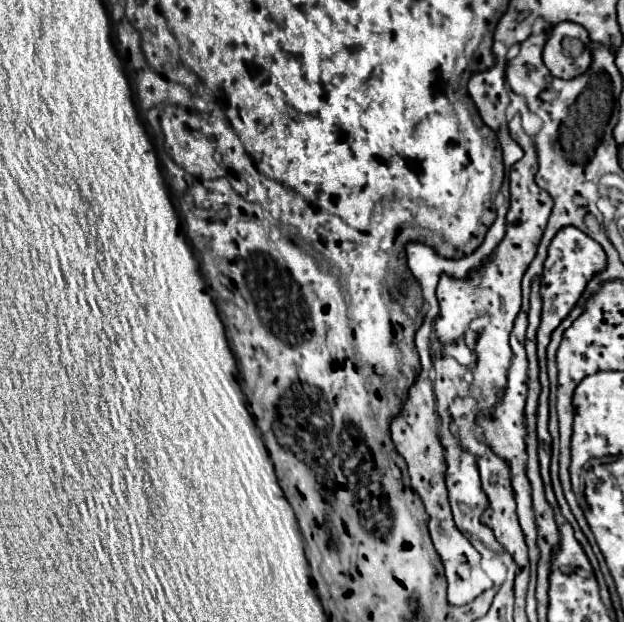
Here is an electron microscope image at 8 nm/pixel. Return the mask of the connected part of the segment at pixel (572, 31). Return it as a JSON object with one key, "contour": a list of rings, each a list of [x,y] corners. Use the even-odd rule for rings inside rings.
{"contour":[[[571,21],[555,25],[543,49],[543,61],[553,77],[573,79],[573,77],[583,75],[591,65],[591,49],[589,49],[587,31],[581,25],[571,23]],[[567,37],[575,37],[583,43],[583,49],[579,55],[573,55],[571,51],[567,51],[565,47]]]}

